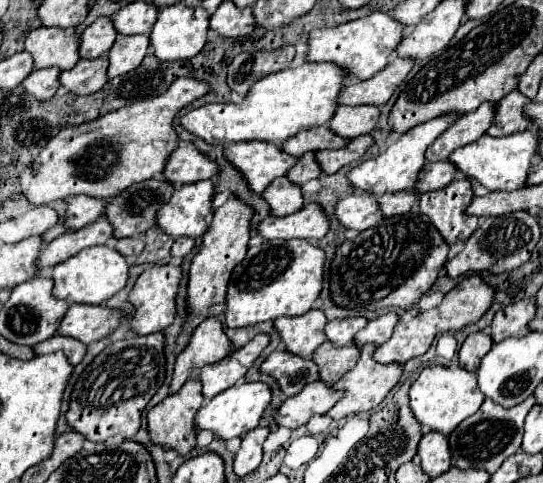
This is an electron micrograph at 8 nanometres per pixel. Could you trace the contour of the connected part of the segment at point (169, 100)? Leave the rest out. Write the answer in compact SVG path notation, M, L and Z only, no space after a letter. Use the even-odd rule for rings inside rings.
M177 78L169 90L159 96L133 102L93 122L63 128L21 174L23 194L35 206L65 200L75 194L115 198L135 182L159 178L165 170L165 162L179 144L173 118L181 108L209 92L211 86L203 80Z

